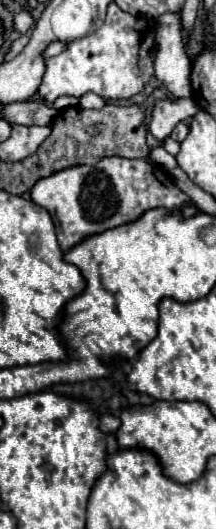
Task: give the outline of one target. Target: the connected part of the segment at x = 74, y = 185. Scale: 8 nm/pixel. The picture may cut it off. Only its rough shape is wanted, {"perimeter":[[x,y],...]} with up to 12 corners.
{"perimeter":[[105,157],[35,183],[63,251],[191,203],[161,167]]}

